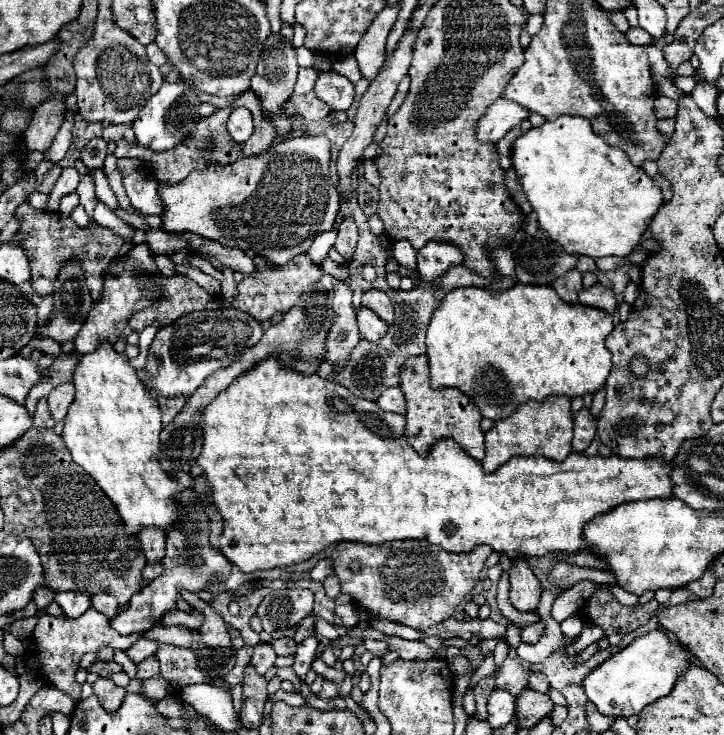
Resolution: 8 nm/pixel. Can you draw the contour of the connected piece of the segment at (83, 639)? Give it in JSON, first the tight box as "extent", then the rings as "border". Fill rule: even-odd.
{"extent":[29,586,141,702],"border":[[[39,586],[33,594],[33,602],[37,604],[37,626],[33,630],[33,650],[29,652],[31,660],[39,662],[39,674],[47,678],[49,684],[71,696],[75,702],[81,700],[81,684],[75,680],[75,672],[79,670],[79,662],[83,654],[87,652],[97,652],[101,646],[109,646],[115,650],[127,650],[135,640],[141,638],[141,634],[131,634],[131,636],[121,636],[111,628],[111,622],[105,614],[97,610],[87,610],[83,616],[71,620],[71,618],[53,618],[45,614],[45,608],[53,600],[53,590],[47,586]]]}

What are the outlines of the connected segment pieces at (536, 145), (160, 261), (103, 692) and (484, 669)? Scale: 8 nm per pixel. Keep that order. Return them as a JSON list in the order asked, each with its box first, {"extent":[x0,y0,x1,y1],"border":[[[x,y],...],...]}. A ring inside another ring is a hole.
[{"extent":[511,114,663,258],"border":[[[563,114],[557,120],[545,120],[541,126],[529,128],[515,138],[511,146],[511,164],[525,198],[537,214],[539,228],[547,232],[551,240],[561,242],[565,252],[571,254],[585,254],[591,258],[611,254],[627,256],[639,244],[641,234],[663,204],[661,190],[653,180],[641,168],[633,166],[623,150],[605,144],[583,116]]]},{"extent":[155,254,175,278],"border":[[[155,254],[157,256],[157,268],[159,272],[165,276],[165,278],[171,278],[175,276],[175,262],[169,258],[169,256],[161,256],[161,254]]]},{"extent":[93,678,127,712],"border":[[[99,678],[97,682],[93,682],[93,690],[107,712],[117,712],[127,694],[127,690],[117,686],[111,678]]]},{"extent":[471,654,495,686],"border":[[[487,654],[487,656],[483,658],[481,666],[475,670],[475,676],[473,676],[473,680],[471,680],[471,686],[475,686],[481,678],[491,676],[493,672],[495,672],[495,660],[493,660],[493,654]]]}]

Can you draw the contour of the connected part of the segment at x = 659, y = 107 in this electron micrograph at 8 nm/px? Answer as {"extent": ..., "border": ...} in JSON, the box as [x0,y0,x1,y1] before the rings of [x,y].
{"extent":[655,96,675,118],"border":[[[657,96],[655,98],[655,114],[659,118],[673,118],[675,116],[675,100],[665,98],[665,96]]]}

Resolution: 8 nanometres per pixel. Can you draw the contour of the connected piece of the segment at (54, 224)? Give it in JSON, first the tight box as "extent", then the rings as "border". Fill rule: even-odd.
{"extent":[15,202,125,300],"border":[[[29,202],[19,204],[15,210],[15,216],[21,218],[17,238],[19,238],[19,244],[29,258],[29,266],[31,266],[29,284],[33,286],[35,294],[49,296],[53,292],[53,280],[57,278],[59,266],[69,258],[79,258],[79,260],[85,260],[87,284],[89,284],[89,290],[93,294],[93,300],[97,300],[97,296],[101,292],[101,276],[105,274],[109,260],[119,254],[119,248],[125,240],[121,236],[113,234],[109,228],[99,226],[93,220],[91,220],[91,226],[83,230],[69,216],[63,216],[59,212],[37,210]]]}

